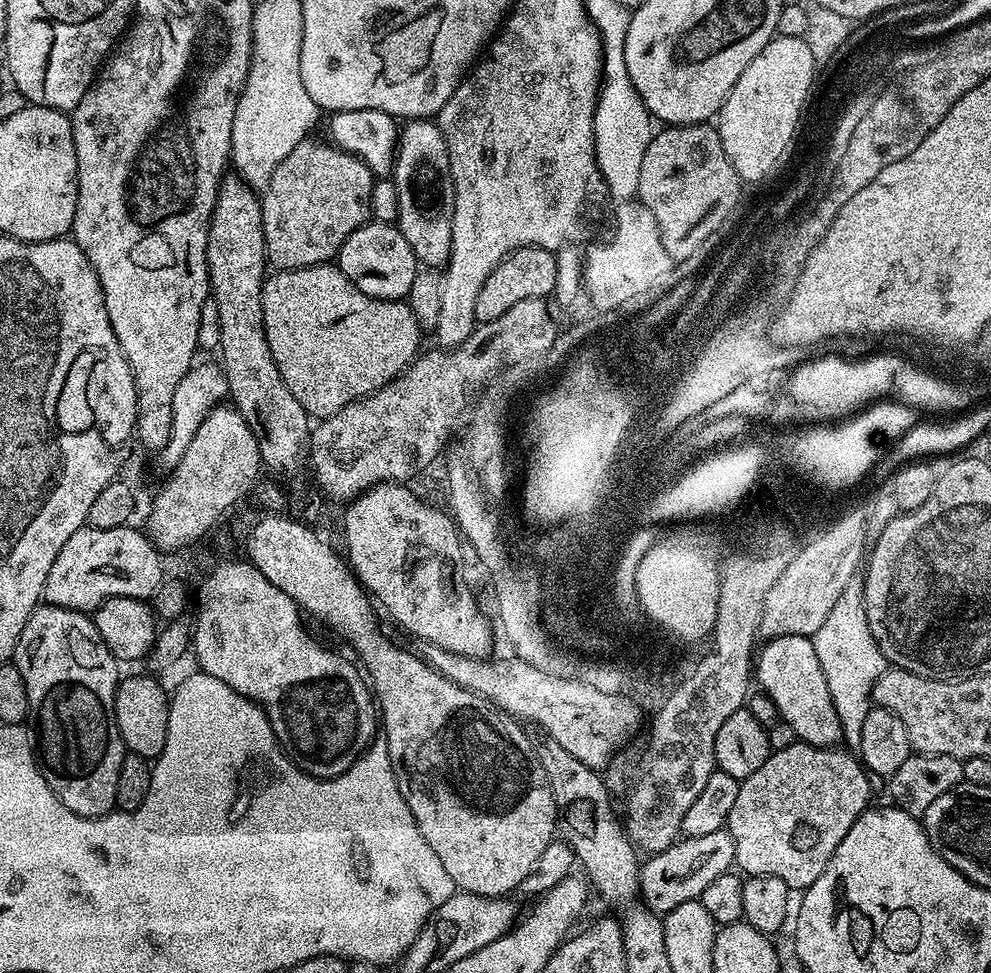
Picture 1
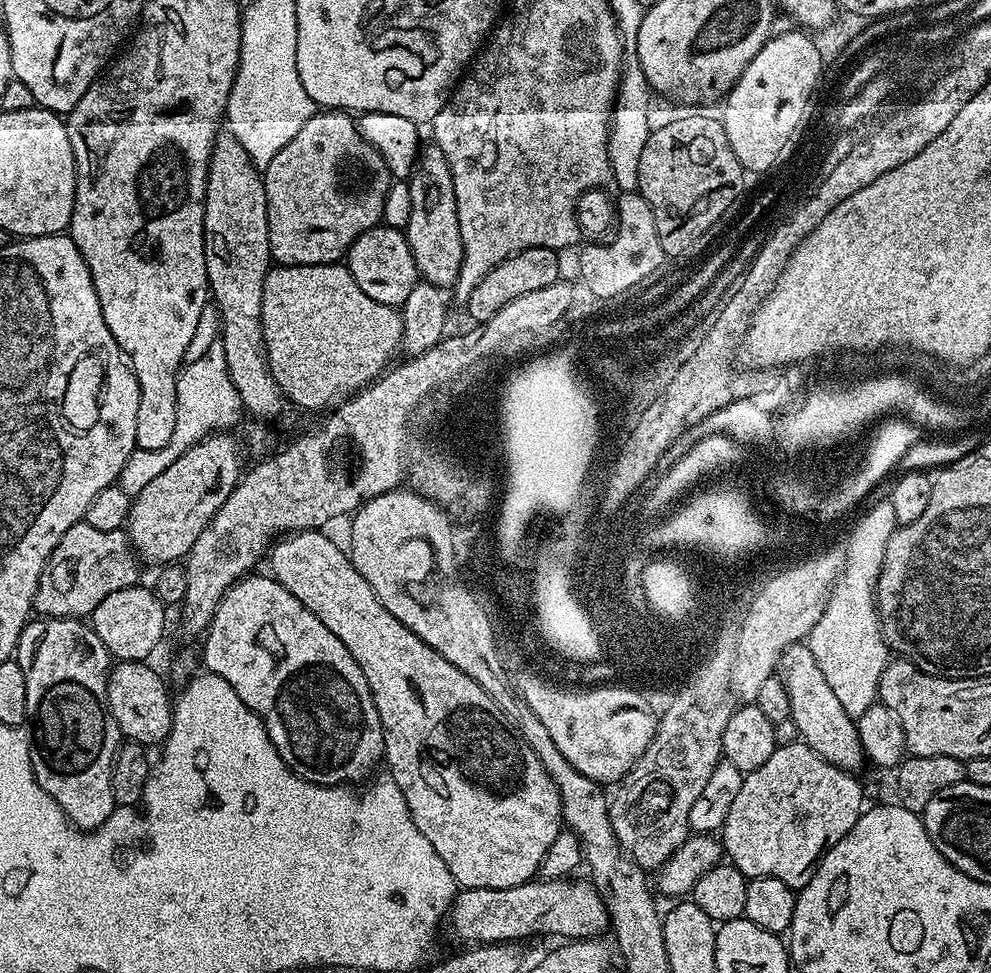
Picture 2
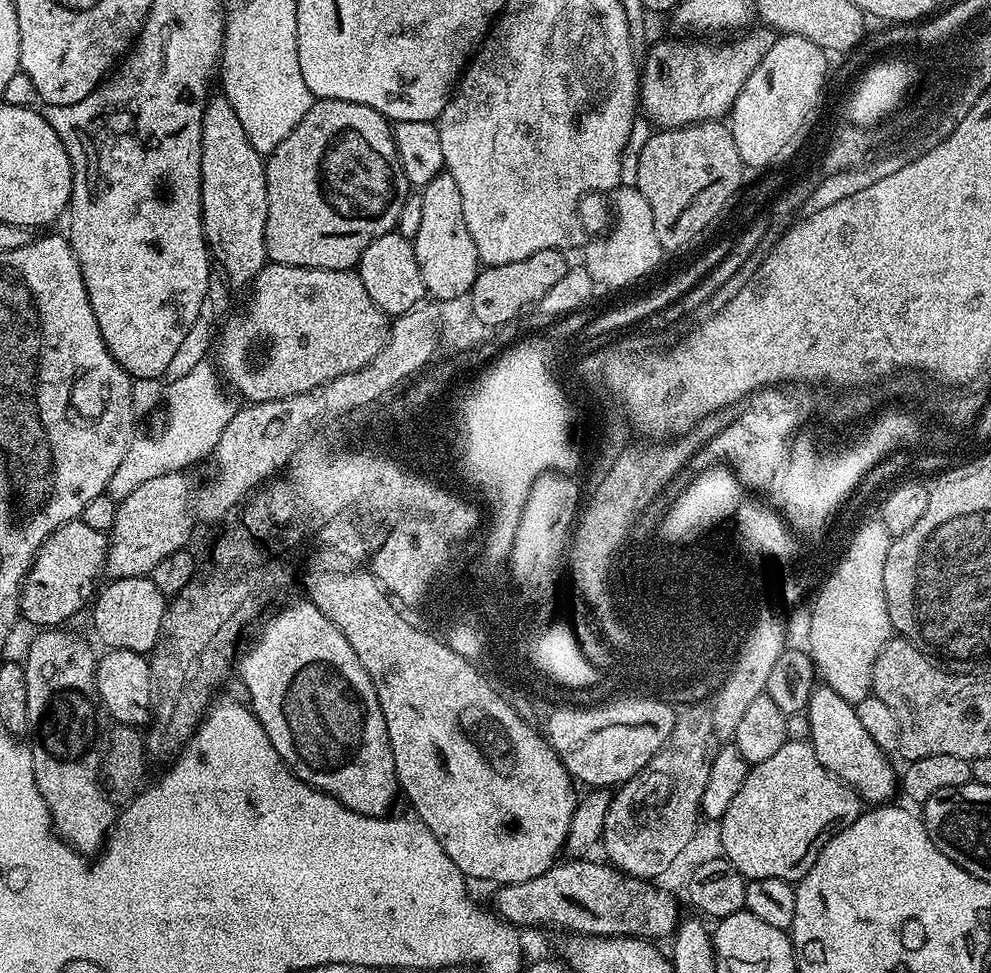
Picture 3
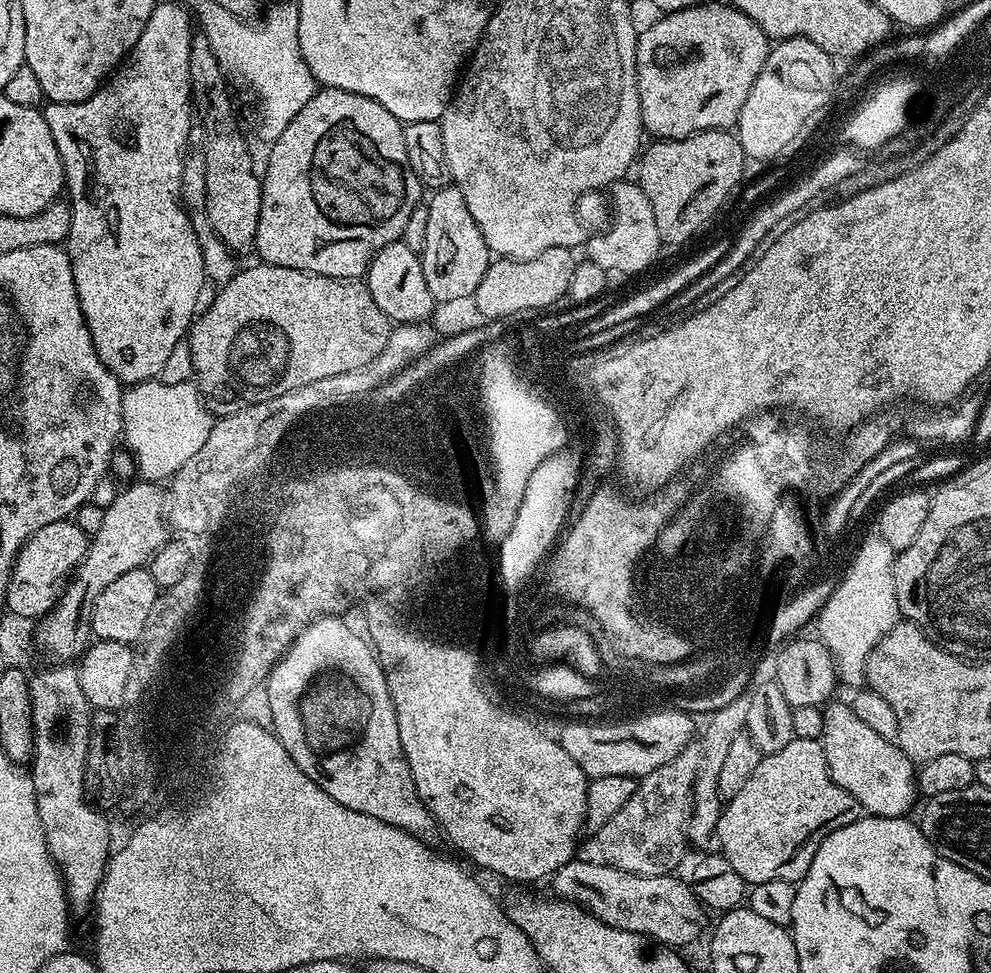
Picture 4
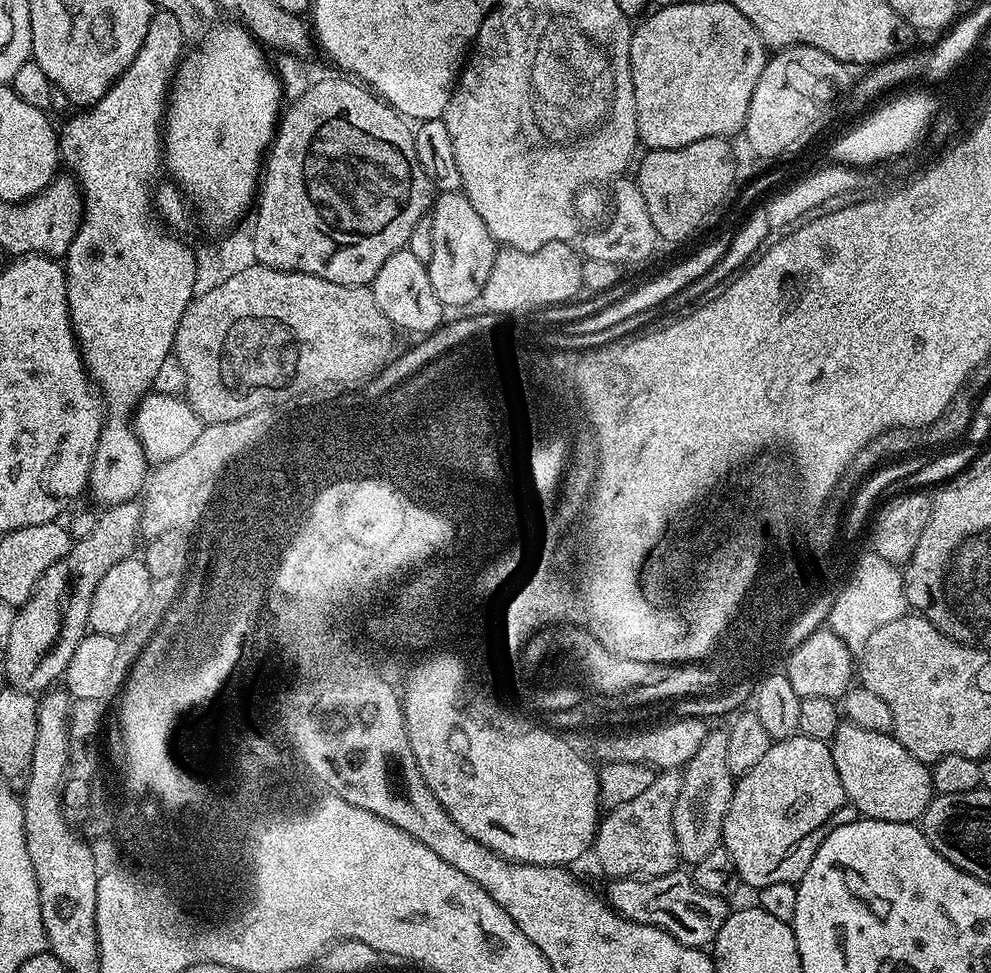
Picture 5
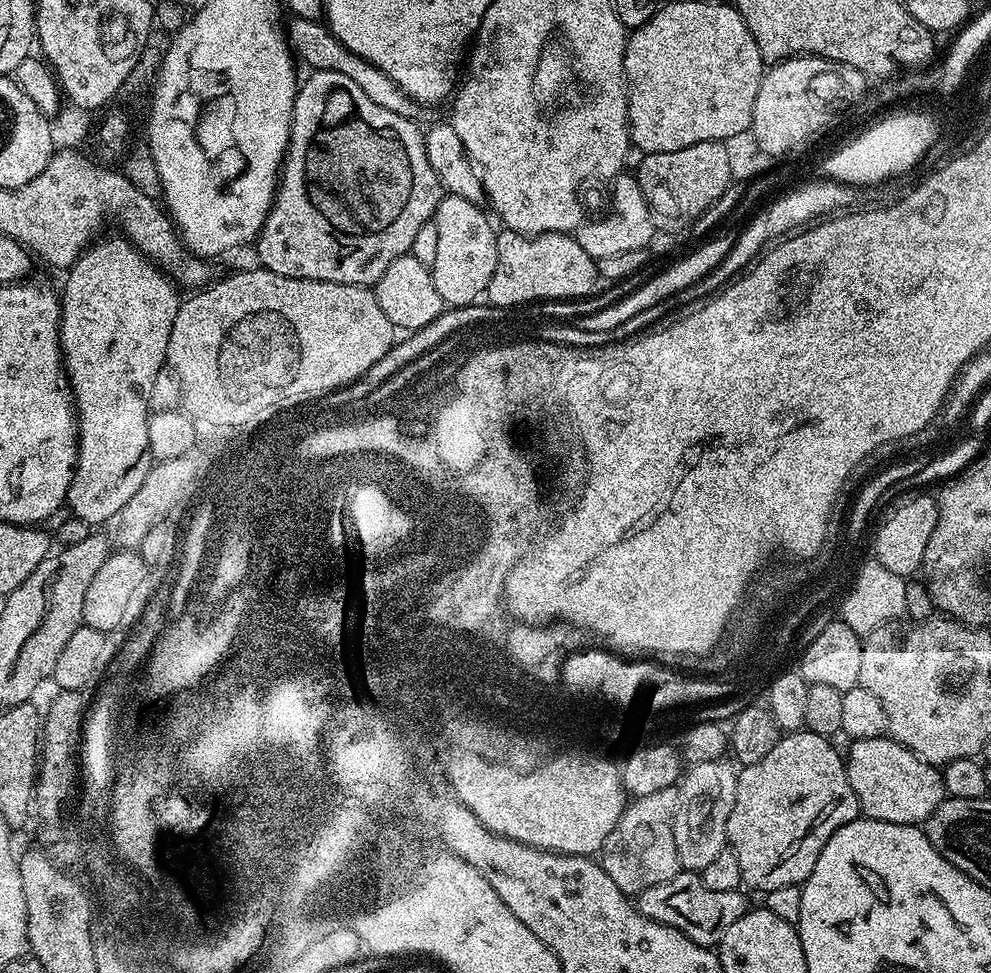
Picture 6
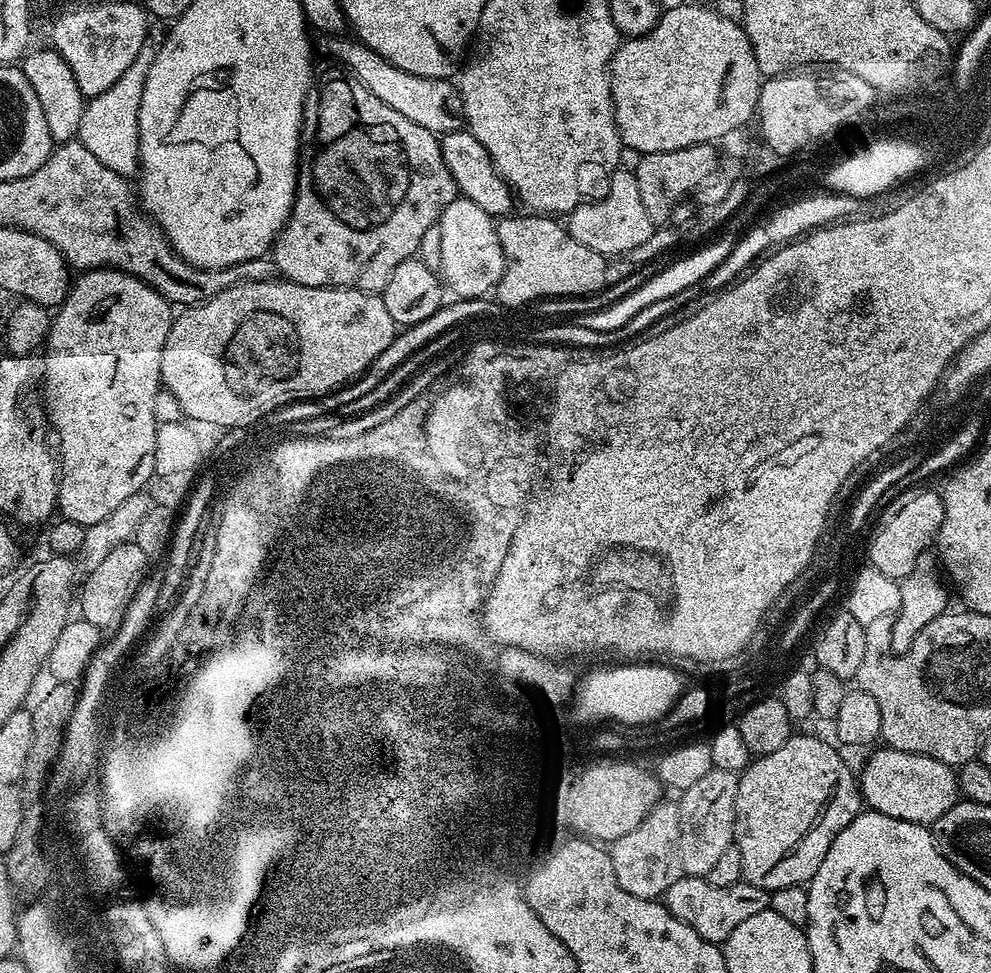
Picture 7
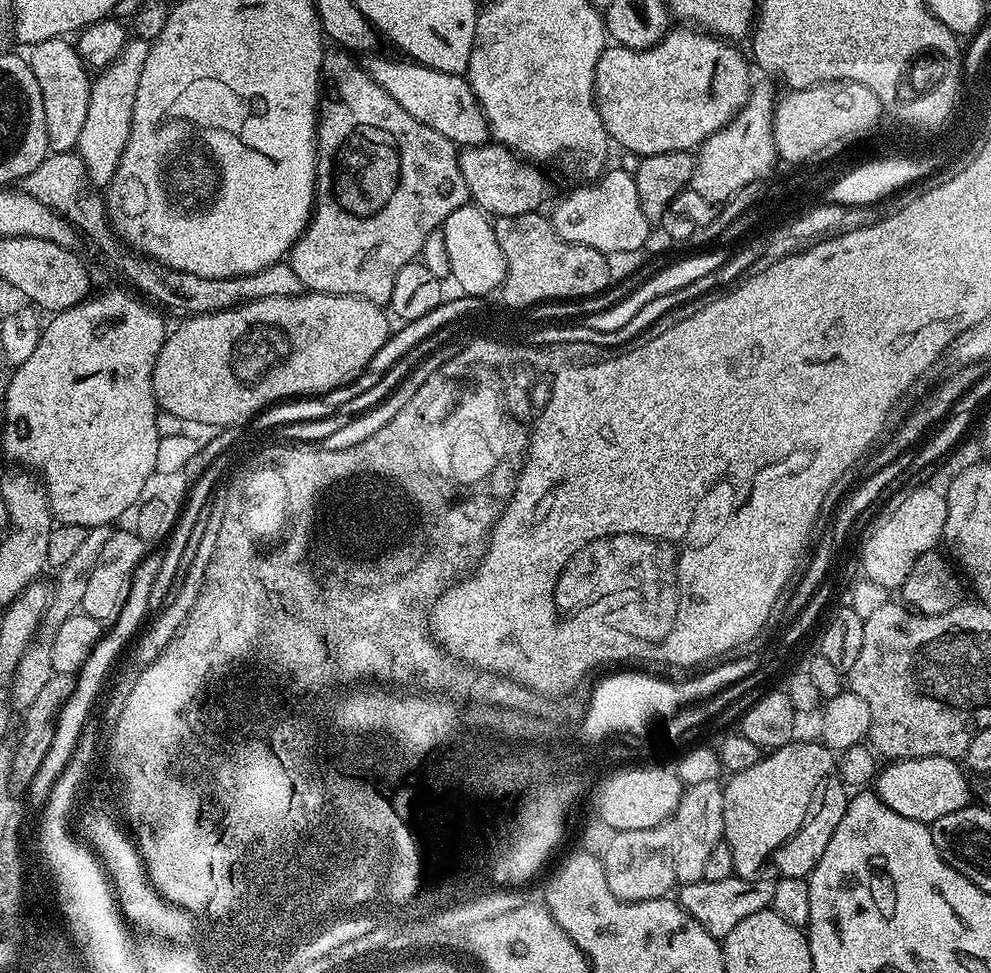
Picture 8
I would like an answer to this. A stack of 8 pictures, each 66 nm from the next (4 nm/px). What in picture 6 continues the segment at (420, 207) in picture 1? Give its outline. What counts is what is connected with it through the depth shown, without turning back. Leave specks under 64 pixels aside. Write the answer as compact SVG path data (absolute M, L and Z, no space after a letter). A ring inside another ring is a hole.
M445 195L440 205L436 208L434 222L438 226L438 247L434 257L432 277L438 294L442 294L445 305L460 308L479 301L488 291L488 283L494 274L494 266L498 262L498 250L496 249L497 229L492 228L488 221L489 213L480 209L481 205L474 200L467 200L461 196Z

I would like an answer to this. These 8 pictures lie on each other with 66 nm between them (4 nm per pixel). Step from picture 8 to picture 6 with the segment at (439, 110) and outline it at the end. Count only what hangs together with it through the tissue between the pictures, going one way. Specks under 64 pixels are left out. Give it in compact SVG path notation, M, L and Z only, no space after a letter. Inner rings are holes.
M292 18L289 21L289 24L288 21L286 24L288 42L292 46L293 53L301 61L304 59L309 64L307 66L309 69L318 72L334 70L334 74L342 74L346 78L351 78L365 92L366 98L370 98L370 102L382 106L382 110L394 110L394 114L409 118L417 115L415 113L418 111L417 105L405 96L404 91L389 76L382 74L382 70L378 70L378 66L366 62L366 58L358 58L358 54L354 54L354 50L346 50L346 46L342 46L342 42L338 42L334 38L327 23L306 18Z

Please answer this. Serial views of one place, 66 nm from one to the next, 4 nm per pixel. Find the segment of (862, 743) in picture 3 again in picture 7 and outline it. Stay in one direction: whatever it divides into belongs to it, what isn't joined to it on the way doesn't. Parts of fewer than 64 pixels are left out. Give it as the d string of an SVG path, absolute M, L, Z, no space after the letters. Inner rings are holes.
M887 746L877 747L876 750L865 762L864 769L858 772L863 803L871 811L886 814L890 818L931 826L935 820L942 818L942 814L946 814L946 810L950 810L950 806L956 804L958 789L953 765Z

